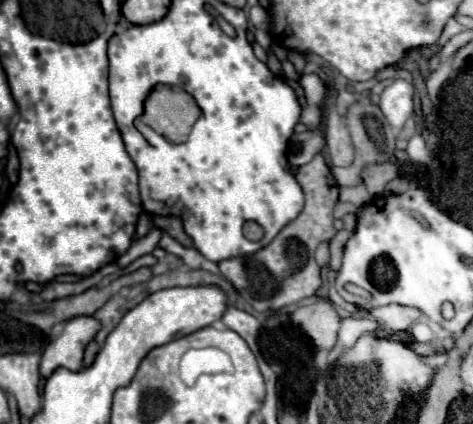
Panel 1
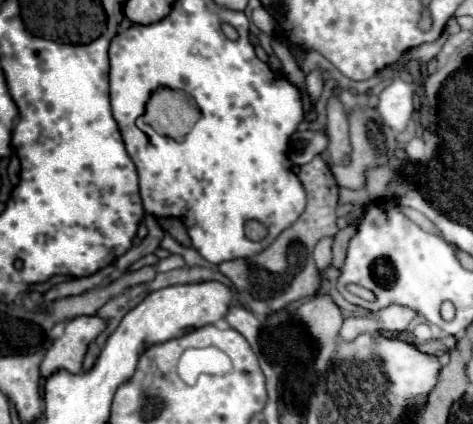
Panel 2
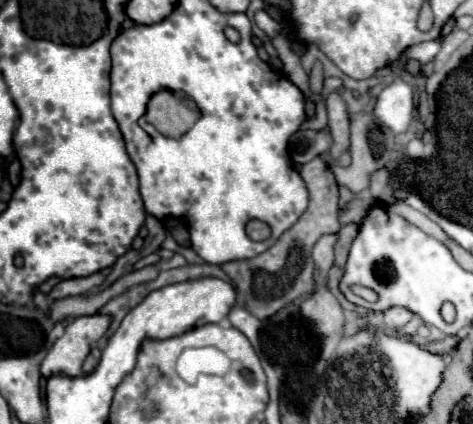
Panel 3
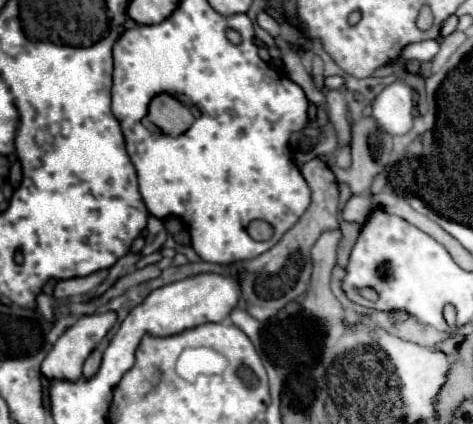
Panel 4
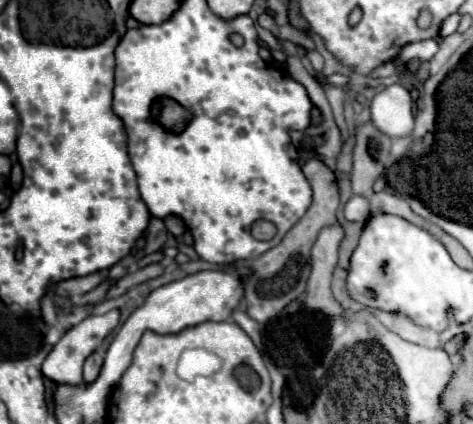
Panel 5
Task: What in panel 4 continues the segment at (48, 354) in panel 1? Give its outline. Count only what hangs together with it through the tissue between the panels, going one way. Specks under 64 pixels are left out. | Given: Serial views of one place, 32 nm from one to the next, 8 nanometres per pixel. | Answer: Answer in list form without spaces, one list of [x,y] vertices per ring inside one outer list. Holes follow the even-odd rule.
[[[114,312],[82,316],[52,346],[42,362],[42,374],[48,380],[56,376],[64,376],[64,380],[80,380],[84,360],[88,358],[92,348],[96,348],[96,344],[106,336],[114,322]]]

